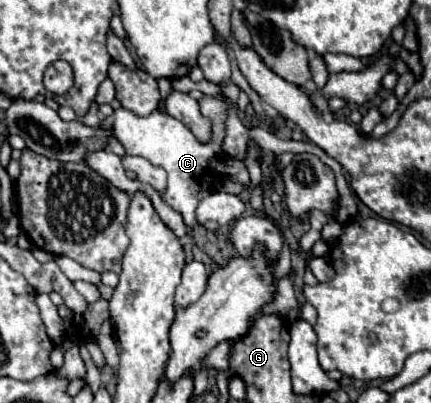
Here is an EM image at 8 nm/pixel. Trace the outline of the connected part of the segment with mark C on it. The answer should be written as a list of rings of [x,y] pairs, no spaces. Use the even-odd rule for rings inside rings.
[[[203,97],[199,101],[199,105],[201,105],[201,113],[213,121],[213,137],[205,145],[195,139],[195,135],[191,133],[189,127],[185,127],[183,123],[179,123],[177,119],[173,119],[171,115],[161,113],[161,111],[153,111],[149,117],[137,117],[129,109],[121,107],[101,123],[103,127],[113,127],[113,131],[115,131],[119,143],[125,147],[127,155],[141,155],[167,171],[167,187],[161,194],[161,198],[169,207],[173,207],[177,213],[183,215],[185,223],[189,227],[197,227],[195,209],[197,209],[199,201],[205,195],[213,193],[213,171],[209,169],[209,159],[219,157],[219,153],[221,153],[221,143],[225,139],[223,121],[227,115],[225,101],[219,97]]]

